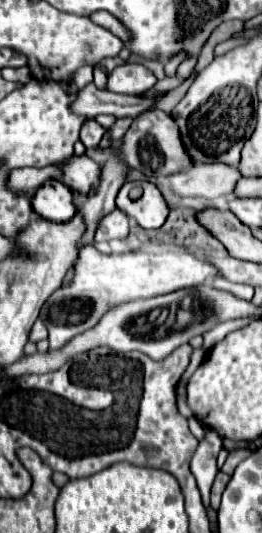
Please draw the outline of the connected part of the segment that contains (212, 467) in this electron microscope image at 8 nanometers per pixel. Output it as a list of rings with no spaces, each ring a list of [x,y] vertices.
[[[209,428],[209,436],[203,438],[191,458],[191,472],[195,476],[205,508],[210,505],[210,493],[217,470],[217,456],[223,448],[223,440]]]

